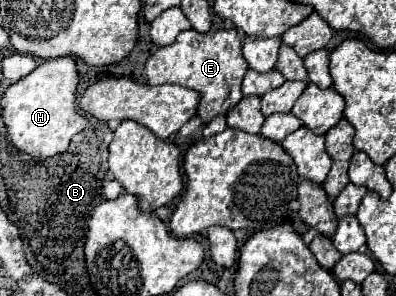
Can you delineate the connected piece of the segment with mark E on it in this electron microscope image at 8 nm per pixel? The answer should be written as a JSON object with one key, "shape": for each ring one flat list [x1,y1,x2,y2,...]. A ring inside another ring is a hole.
{"shape":[[235,27,221,29,211,33,199,33,195,29,187,29,179,33,175,43,167,47,159,47,149,61,145,63,145,77,149,85,177,83,189,89,199,91,201,103,197,115,209,123,217,115,227,115,241,99,241,81,247,71,247,61,241,51,241,35]]}

